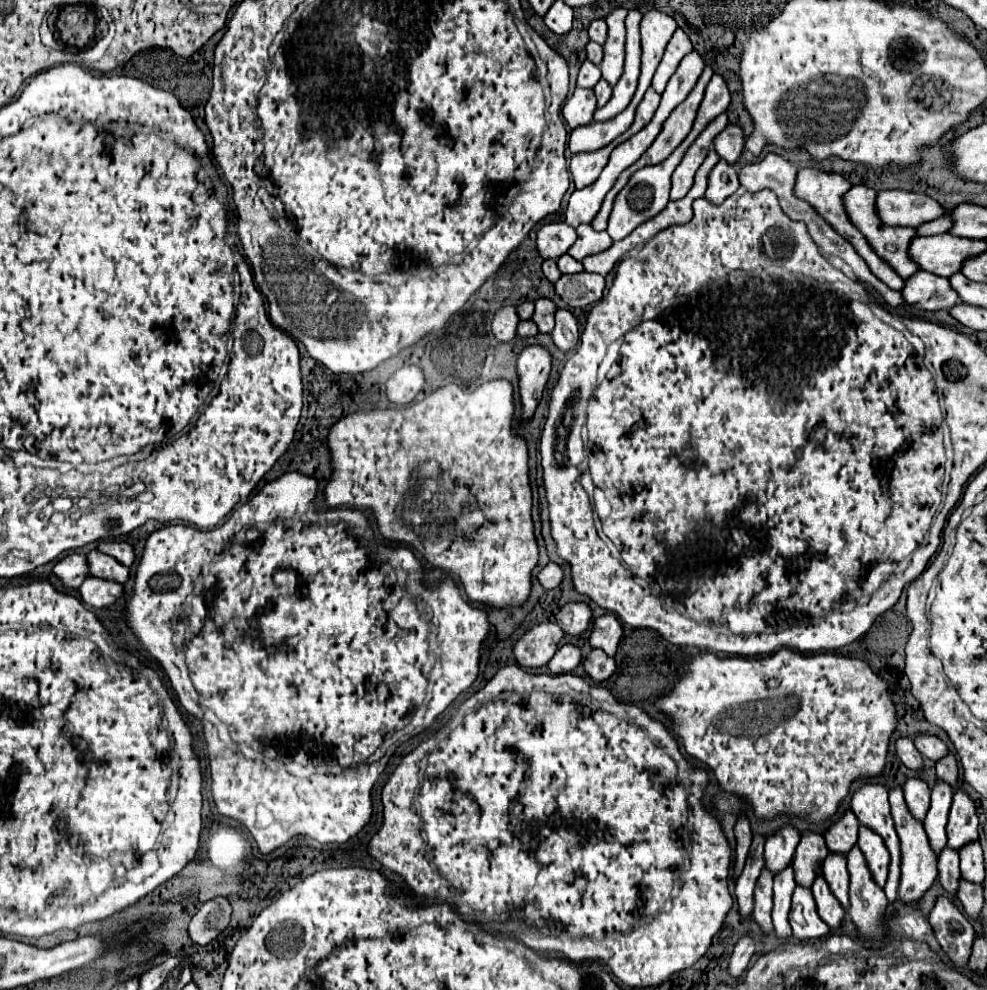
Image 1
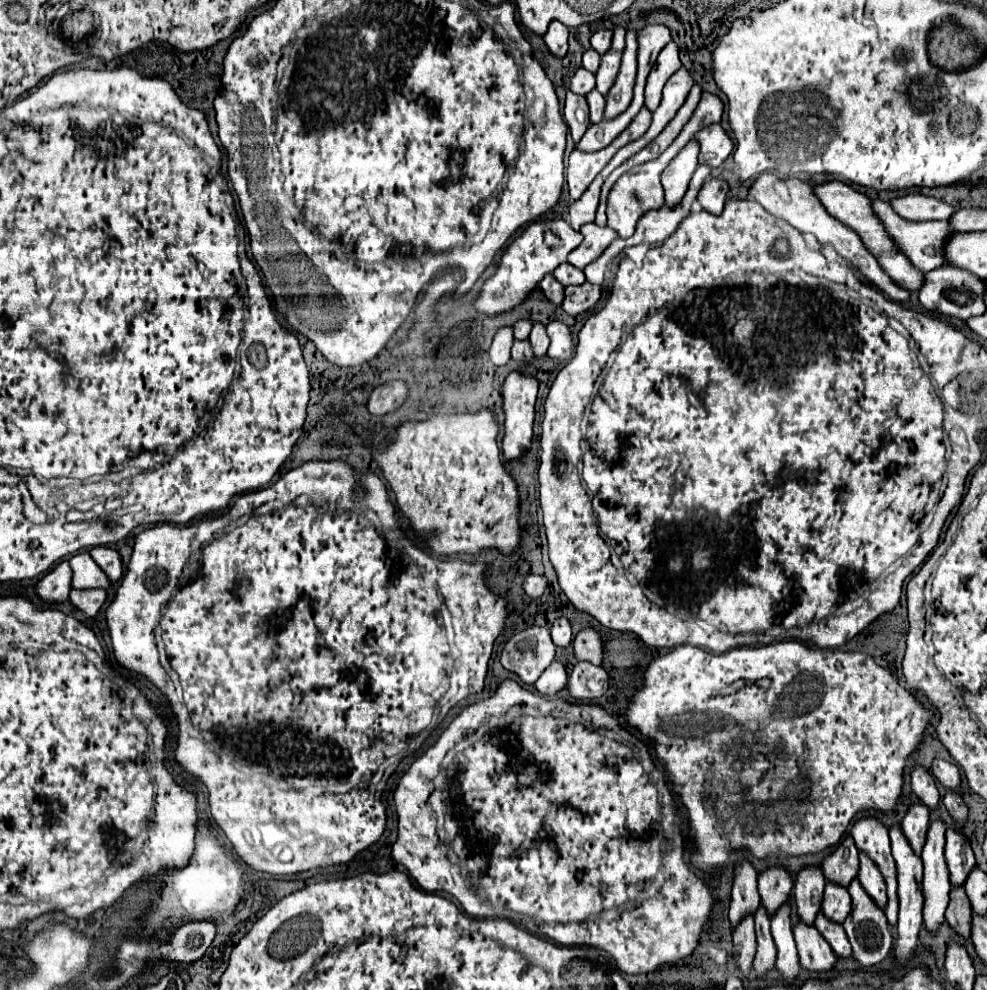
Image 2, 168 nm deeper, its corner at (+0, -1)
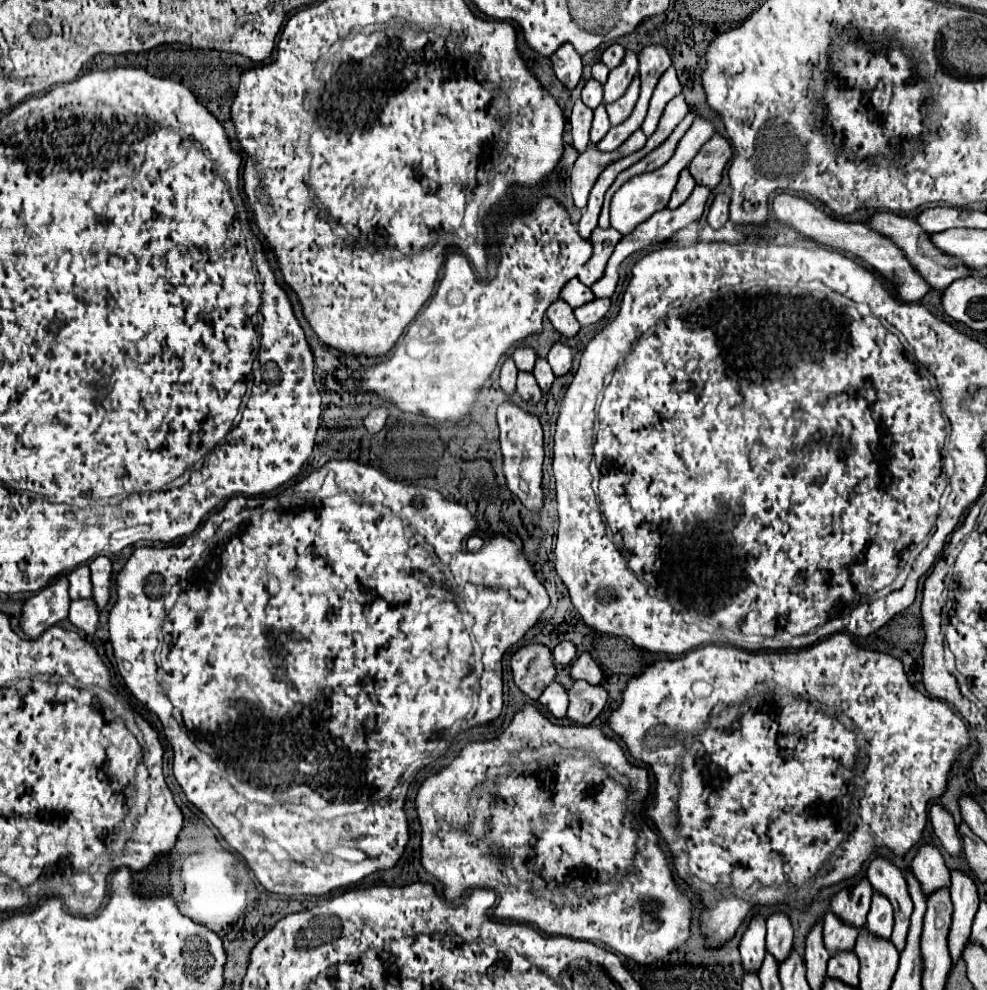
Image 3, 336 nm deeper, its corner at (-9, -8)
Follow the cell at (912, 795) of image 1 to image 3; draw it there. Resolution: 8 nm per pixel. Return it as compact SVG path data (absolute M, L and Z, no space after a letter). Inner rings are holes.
M924 843L914 861L912 861L912 871L916 875L916 879L922 883L922 889L926 895L930 895L932 891L950 885L950 871L944 865L942 853L936 845L932 843Z

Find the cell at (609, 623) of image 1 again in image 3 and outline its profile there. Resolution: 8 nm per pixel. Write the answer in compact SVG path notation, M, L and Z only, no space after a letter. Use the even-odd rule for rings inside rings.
M582 653L580 657L576 657L576 661L572 663L570 675L572 675L572 679L586 679L588 683L602 681L602 669L590 653Z

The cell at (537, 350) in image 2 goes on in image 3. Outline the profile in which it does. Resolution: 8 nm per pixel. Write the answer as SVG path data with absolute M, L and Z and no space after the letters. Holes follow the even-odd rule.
M538 357L538 359L536 359L534 377L536 377L542 393L548 393L548 389L550 389L552 383L554 383L554 373L552 373L552 367L548 365L548 359L544 359L544 357Z

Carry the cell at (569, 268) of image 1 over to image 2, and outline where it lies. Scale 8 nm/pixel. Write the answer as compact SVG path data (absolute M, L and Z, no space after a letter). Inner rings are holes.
M561 264L555 272L553 272L553 276L563 284L563 286L571 286L571 284L583 284L585 282L585 274L581 272L581 270L577 270L575 266L571 266L571 264Z

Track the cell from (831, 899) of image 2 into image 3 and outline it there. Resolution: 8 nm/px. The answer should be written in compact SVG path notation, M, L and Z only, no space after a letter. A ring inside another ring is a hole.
M828 911L824 917L824 945L828 951L850 951L854 949L858 929L842 919L836 919L836 913Z

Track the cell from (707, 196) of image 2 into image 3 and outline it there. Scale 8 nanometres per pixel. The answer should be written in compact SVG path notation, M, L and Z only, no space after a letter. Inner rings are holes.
M716 195L710 209L708 209L708 223L712 225L712 229L720 229L724 227L724 223L730 219L728 215L728 205L730 205L730 197L728 195Z

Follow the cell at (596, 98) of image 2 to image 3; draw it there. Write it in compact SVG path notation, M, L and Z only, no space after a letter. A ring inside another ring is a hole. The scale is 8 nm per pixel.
M604 103L598 105L594 109L594 121L592 121L592 131L590 131L590 143L598 143L610 129L610 121L608 121L608 115L606 115L606 107Z

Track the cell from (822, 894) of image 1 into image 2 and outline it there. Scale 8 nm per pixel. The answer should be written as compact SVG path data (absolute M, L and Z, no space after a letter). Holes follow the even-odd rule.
M821 912L817 914L815 920L815 928L819 930L819 934L829 942L831 950L835 952L837 958L849 958L851 956L851 944L847 940L847 934L843 930L841 924L835 924L831 920L827 920Z

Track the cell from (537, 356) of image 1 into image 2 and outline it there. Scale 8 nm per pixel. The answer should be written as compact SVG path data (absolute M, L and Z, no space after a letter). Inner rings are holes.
M513 372L503 384L503 456L507 462L521 458L531 448L533 418L537 400L537 380L527 378L521 372Z

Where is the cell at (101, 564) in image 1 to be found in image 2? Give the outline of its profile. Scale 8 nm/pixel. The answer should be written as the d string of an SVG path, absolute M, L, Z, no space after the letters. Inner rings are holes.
M75 554L71 560L71 570L73 570L73 580L71 580L71 588L79 588L79 590L87 590L87 588L109 588L109 580L103 574L103 570L95 564L95 560L87 554Z

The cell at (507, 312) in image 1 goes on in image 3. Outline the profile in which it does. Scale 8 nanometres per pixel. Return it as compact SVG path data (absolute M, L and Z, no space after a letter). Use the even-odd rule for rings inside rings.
M508 355L504 359L504 365L502 365L502 371L500 371L500 387L504 393L512 395L516 391L516 375L518 375L518 367L514 363L514 359Z

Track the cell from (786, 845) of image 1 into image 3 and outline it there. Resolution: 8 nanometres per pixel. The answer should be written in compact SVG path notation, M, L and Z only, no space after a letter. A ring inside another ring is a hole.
M776 911L766 921L768 933L766 933L766 947L768 951L782 961L788 951L792 951L792 921L784 911Z

